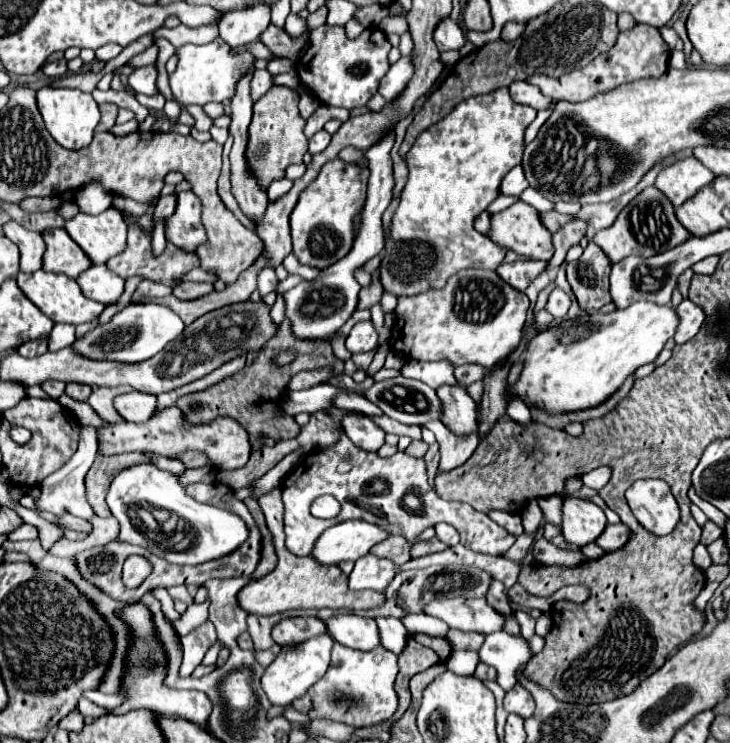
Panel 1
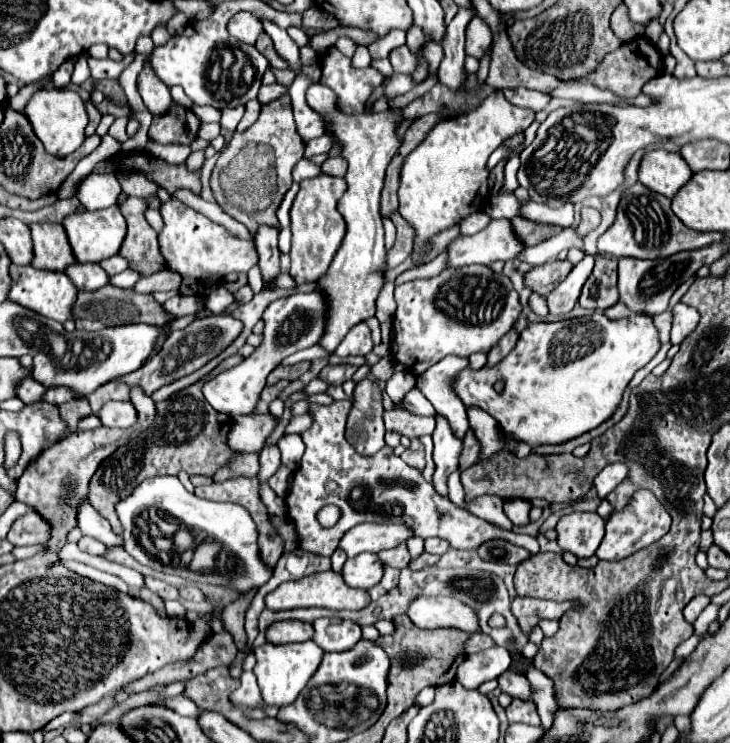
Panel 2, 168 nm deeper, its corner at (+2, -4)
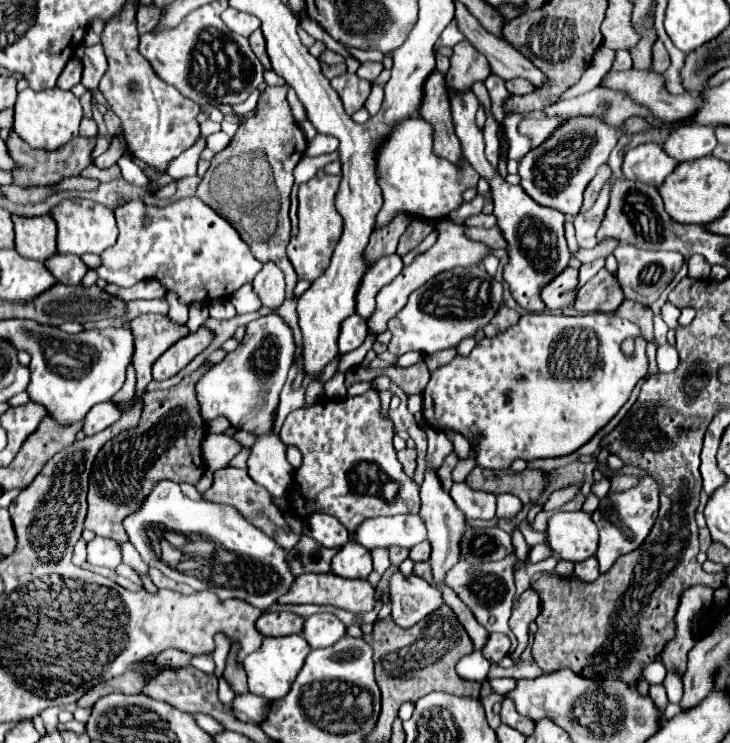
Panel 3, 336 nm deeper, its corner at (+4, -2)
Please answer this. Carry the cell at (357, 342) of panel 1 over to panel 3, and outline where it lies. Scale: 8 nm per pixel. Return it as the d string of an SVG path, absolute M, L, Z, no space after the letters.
M357 314L343 320L341 336L339 336L339 354L347 354L363 344L367 336L367 322Z

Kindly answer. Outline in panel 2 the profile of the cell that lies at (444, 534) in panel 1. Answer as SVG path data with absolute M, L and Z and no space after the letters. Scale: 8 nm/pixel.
M425 538L425 552L429 554L445 554L449 548L449 542L441 540L441 538Z

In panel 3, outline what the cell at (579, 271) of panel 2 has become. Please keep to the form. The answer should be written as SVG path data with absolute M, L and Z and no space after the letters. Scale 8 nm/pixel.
M603 258L593 260L591 264L581 264L581 268L579 268L579 284L577 284L577 290L579 290L587 280L591 280L591 278L599 272L599 268L603 268L603 264L605 264Z

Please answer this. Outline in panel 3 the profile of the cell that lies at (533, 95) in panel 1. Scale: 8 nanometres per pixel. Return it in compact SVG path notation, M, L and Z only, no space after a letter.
M507 80L505 86L511 94L531 94L535 90L533 84L527 84L527 80Z

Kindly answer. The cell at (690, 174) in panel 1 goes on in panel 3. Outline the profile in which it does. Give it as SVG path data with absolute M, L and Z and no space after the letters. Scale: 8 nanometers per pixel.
M647 142L625 154L623 174L627 180L659 188L663 180L677 168L677 164L679 162L667 156L667 152L659 144Z

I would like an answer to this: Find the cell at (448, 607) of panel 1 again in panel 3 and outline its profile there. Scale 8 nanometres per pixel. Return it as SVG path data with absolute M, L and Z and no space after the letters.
M397 572L391 578L391 600L393 600L393 620L395 624L407 628L429 616L443 606L443 592L435 584L411 574L405 578Z

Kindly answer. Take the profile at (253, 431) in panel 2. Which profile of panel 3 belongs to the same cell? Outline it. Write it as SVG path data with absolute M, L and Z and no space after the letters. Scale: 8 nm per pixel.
M207 434L207 440L203 442L203 458L207 468L211 472L223 468L241 452L241 448L243 446L229 434Z

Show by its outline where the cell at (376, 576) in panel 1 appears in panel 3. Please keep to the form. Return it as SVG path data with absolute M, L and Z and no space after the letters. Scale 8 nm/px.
M347 542L333 558L331 572L351 580L365 580L373 572L371 552L359 544Z

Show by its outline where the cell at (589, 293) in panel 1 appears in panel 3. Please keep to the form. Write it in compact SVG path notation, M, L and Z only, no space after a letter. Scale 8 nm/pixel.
M601 268L579 292L575 300L577 312L615 312L623 302L623 290L617 276L607 268Z

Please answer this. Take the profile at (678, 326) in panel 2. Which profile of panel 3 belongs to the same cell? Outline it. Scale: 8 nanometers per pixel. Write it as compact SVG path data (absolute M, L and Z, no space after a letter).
M667 302L663 308L661 308L661 318L665 320L665 324L675 330L679 326L679 316L681 316L681 310L677 306L673 306L671 302Z

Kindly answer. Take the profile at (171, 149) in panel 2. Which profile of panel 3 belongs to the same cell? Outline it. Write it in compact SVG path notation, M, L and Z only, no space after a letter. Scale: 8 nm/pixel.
M199 138L199 144L197 148L187 148L183 154L179 154L177 158L173 158L167 168L167 174L171 178L187 178L187 176L193 176L197 172L197 160L199 160L199 154L205 146L205 138Z

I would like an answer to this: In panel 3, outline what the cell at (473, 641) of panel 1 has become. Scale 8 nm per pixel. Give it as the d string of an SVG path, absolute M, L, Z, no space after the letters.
M491 634L483 648L483 656L487 656L491 662L503 660L507 652L509 652L509 638L505 634Z

